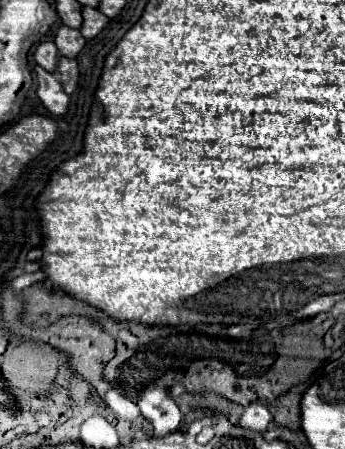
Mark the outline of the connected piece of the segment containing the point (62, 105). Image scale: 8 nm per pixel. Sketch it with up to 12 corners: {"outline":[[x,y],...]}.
{"outline":[[35,67],[37,95],[51,115],[69,113],[57,77]]}

